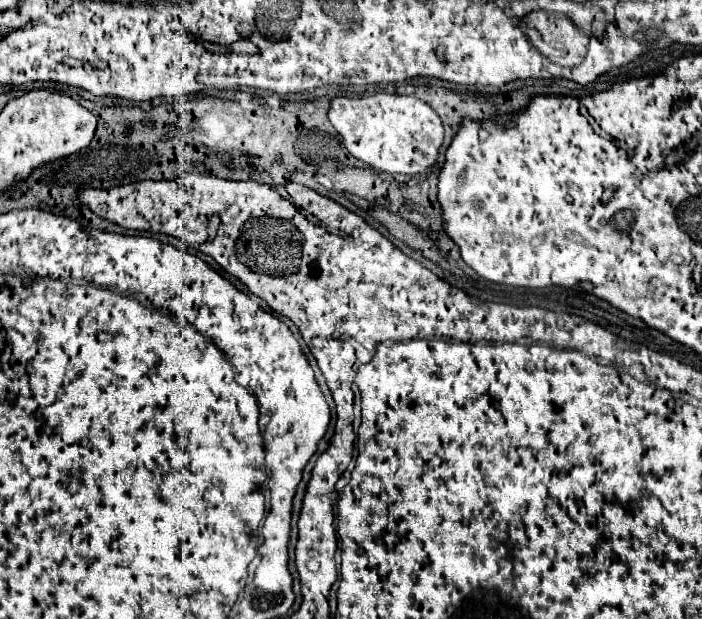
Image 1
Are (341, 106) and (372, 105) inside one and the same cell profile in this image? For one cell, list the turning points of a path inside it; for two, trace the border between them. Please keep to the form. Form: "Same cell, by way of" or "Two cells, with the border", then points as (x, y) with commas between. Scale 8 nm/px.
Same cell, by way of (357, 104)

